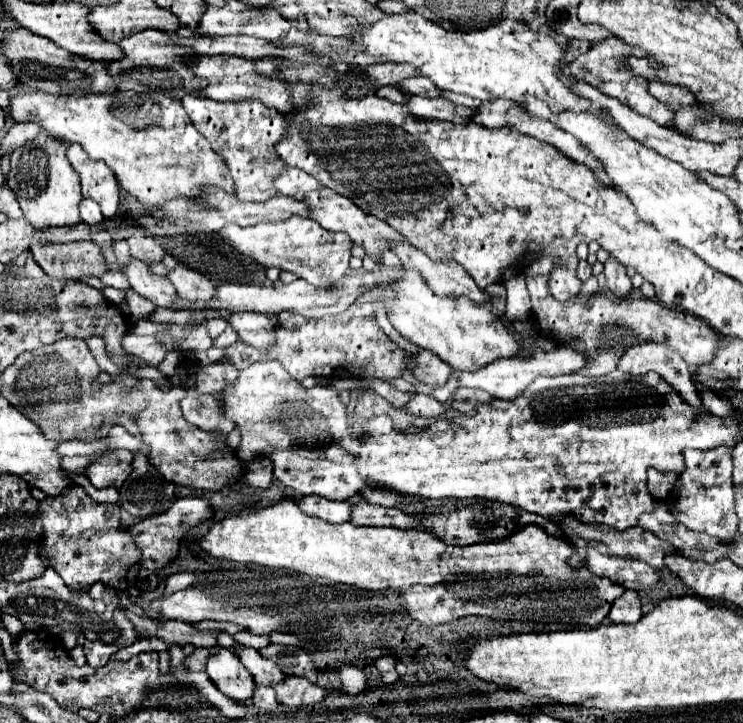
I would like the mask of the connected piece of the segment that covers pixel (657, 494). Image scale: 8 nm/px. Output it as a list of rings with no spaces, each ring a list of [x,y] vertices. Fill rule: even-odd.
[[[651,471],[649,479],[647,479],[647,489],[655,499],[663,499],[663,497],[667,497],[667,493],[669,493],[673,483],[675,483],[673,473],[661,475],[661,471]]]

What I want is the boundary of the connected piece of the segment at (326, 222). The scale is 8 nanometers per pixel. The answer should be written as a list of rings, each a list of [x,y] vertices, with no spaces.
[[[321,187],[321,189],[317,189],[317,191],[311,191],[309,195],[305,195],[303,203],[309,207],[309,217],[311,217],[313,221],[317,221],[323,229],[349,233],[349,237],[351,237],[355,243],[363,245],[365,251],[367,251],[367,255],[369,255],[369,257],[375,257],[377,261],[379,261],[381,249],[387,249],[387,241],[391,241],[391,239],[401,239],[401,235],[399,235],[393,227],[389,227],[385,221],[381,221],[381,219],[377,219],[377,217],[373,217],[373,215],[363,213],[351,199],[345,199],[345,197],[337,195],[335,191],[329,191],[329,187]]]

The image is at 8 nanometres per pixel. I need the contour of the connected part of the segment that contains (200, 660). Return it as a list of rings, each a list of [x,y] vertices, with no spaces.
[[[195,649],[195,653],[187,657],[185,665],[189,669],[193,669],[193,671],[203,671],[205,669],[205,661],[209,657],[209,651],[213,651],[213,649]]]

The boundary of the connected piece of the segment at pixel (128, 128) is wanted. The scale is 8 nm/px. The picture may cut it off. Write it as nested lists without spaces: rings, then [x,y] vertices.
[[[25,89],[11,97],[7,117],[15,123],[37,123],[61,143],[79,143],[91,159],[105,161],[119,185],[145,205],[161,205],[179,195],[195,197],[201,185],[217,185],[227,193],[235,193],[227,165],[193,127],[179,99],[153,95],[151,105],[141,101],[139,93],[133,91],[73,97]]]

